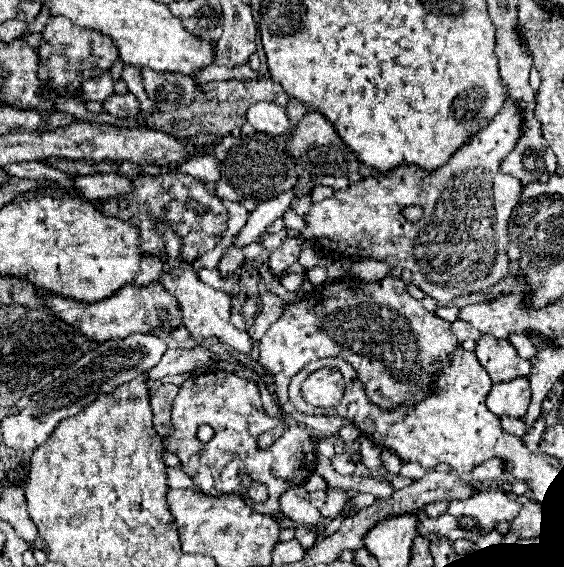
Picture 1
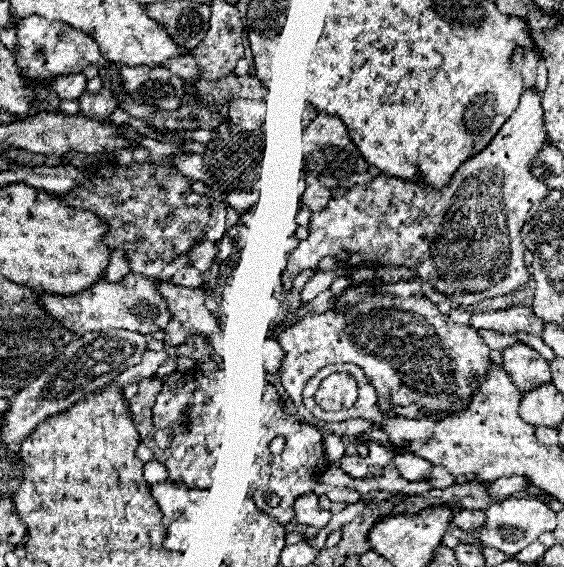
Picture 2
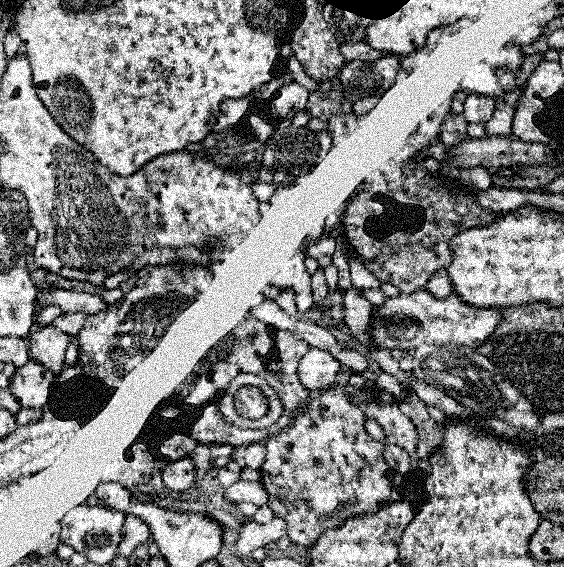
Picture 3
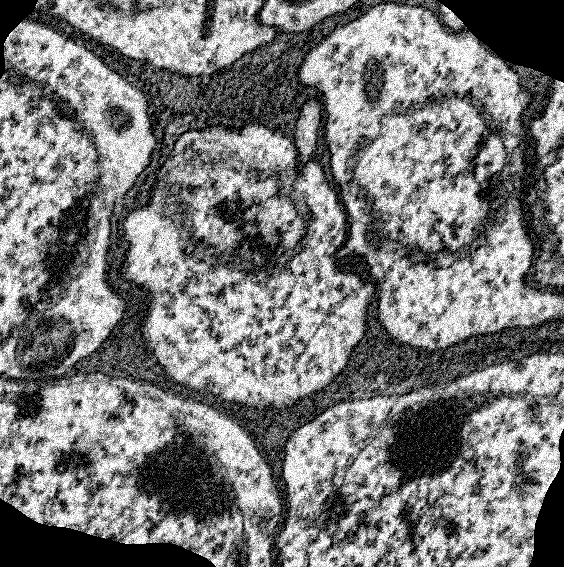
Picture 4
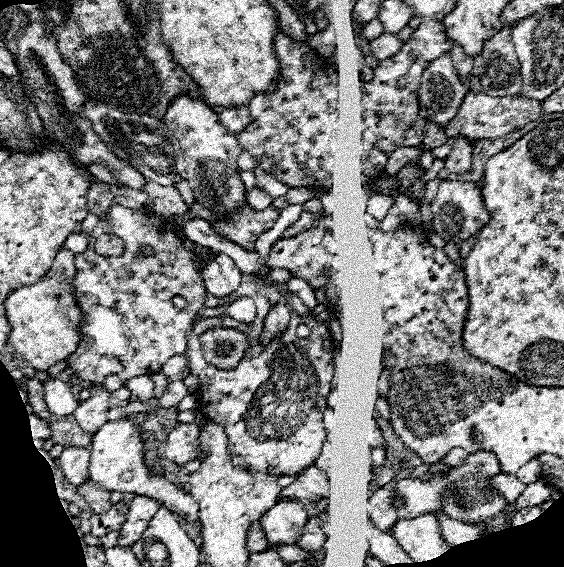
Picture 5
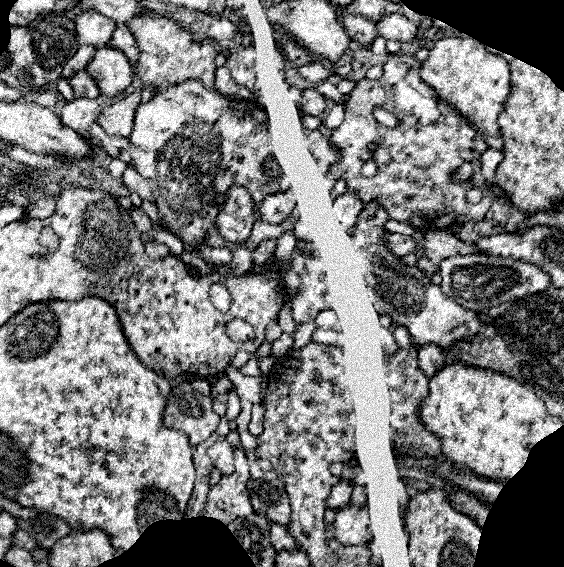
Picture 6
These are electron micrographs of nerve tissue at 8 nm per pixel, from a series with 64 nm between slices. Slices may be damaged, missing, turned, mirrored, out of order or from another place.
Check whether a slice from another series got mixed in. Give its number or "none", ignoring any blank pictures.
4

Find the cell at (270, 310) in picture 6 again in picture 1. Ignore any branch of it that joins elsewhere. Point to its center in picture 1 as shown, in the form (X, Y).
(460, 247)

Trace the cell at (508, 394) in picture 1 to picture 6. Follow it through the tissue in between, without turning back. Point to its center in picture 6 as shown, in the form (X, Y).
(109, 65)

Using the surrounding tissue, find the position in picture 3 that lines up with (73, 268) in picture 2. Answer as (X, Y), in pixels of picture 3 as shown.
(478, 285)

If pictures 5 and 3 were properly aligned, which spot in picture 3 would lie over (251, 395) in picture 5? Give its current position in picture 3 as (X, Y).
(192, 397)

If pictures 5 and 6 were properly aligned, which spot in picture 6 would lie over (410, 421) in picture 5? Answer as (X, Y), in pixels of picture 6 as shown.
(106, 210)

